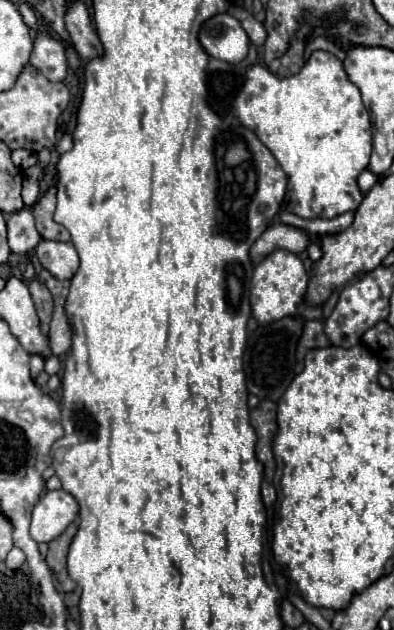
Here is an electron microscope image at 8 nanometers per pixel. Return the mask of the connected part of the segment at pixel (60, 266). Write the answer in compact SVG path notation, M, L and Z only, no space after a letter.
M42 239L36 247L36 257L56 279L70 279L78 269L78 253L72 243Z

